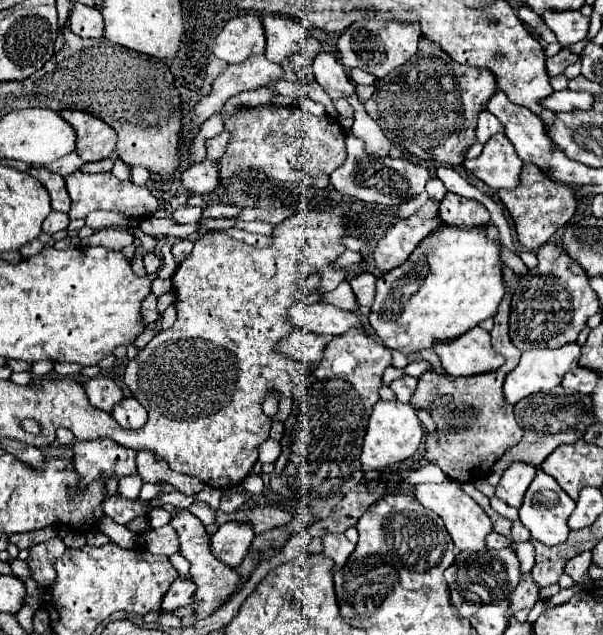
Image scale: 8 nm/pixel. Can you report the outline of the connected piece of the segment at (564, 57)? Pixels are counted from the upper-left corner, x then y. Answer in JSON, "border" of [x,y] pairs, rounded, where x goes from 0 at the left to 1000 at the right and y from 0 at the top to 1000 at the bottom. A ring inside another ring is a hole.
{"border":[[[929,79],[922,88],[905,91],[905,107],[909,107],[909,120],[925,120],[932,117],[945,101],[959,98],[962,88],[945,82],[945,79]]]}

